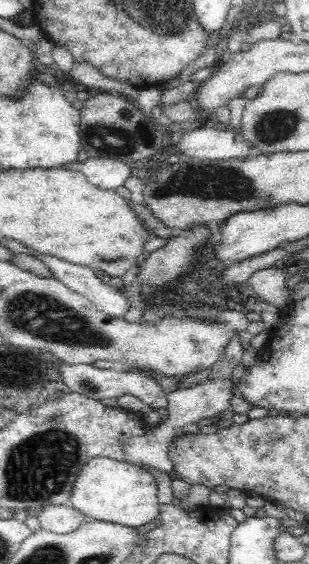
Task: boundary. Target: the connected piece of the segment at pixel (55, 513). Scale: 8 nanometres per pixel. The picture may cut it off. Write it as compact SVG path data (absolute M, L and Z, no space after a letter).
M69 503L45 506L36 515L41 528L56 534L70 534L88 520Z

